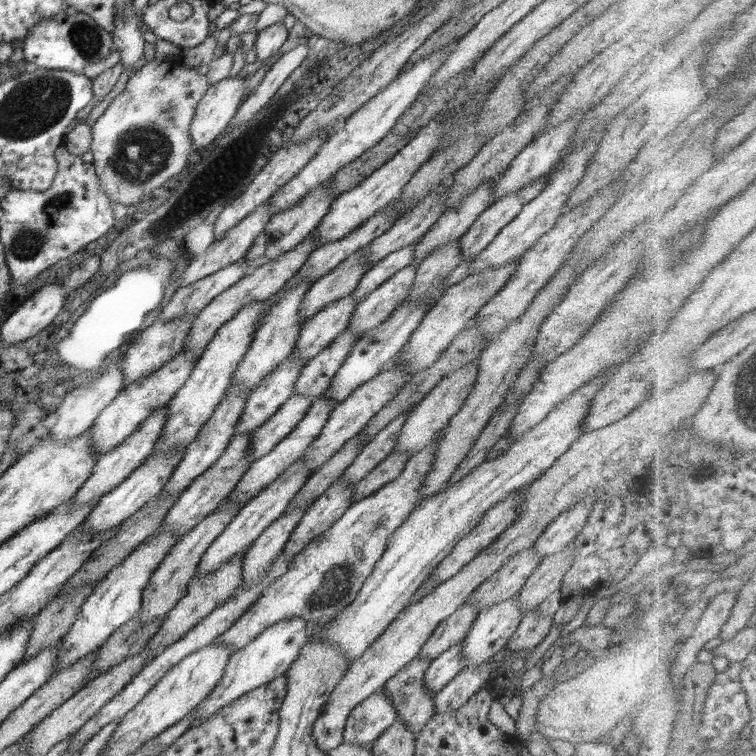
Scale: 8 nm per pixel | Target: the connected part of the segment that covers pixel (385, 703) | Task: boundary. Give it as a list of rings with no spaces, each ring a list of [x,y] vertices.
[[[381,689],[358,703],[347,717],[343,743],[364,747],[374,743],[397,721],[397,712]]]

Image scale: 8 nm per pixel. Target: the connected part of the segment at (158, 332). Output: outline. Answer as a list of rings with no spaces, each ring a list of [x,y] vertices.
[[[189,314],[185,318],[175,318],[168,322],[154,321],[138,338],[130,348],[126,350],[124,358],[121,361],[121,369],[124,375],[123,388],[126,388],[132,382],[138,382],[145,376],[150,376],[159,368],[162,368],[167,362],[170,362],[179,352],[183,350],[186,335],[189,333],[192,321],[197,314]]]

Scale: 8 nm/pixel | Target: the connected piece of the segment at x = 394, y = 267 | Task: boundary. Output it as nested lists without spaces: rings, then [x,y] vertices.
[[[421,238],[414,244],[410,244],[410,246],[405,246],[400,250],[396,250],[396,252],[391,252],[376,264],[373,264],[373,268],[370,268],[368,272],[363,274],[362,280],[360,280],[356,290],[354,290],[353,300],[359,303],[367,294],[376,290],[376,288],[380,287],[399,270],[410,265],[415,255],[413,252],[420,241]]]

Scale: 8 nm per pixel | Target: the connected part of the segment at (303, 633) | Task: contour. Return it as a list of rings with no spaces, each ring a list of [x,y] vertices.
[[[293,617],[286,621],[280,621],[272,626],[269,626],[266,630],[263,630],[252,642],[248,643],[248,646],[243,646],[240,650],[230,655],[228,664],[224,668],[224,674],[220,679],[216,688],[202,701],[197,709],[191,714],[193,716],[193,722],[190,724],[196,725],[200,722],[204,722],[207,718],[211,717],[211,714],[216,714],[219,710],[223,709],[223,706],[234,702],[234,699],[240,698],[243,694],[265,685],[267,682],[272,682],[278,676],[287,675],[289,668],[294,664],[294,661],[299,657],[302,647],[307,643],[309,636],[309,625],[306,621],[302,621],[302,618]]]

